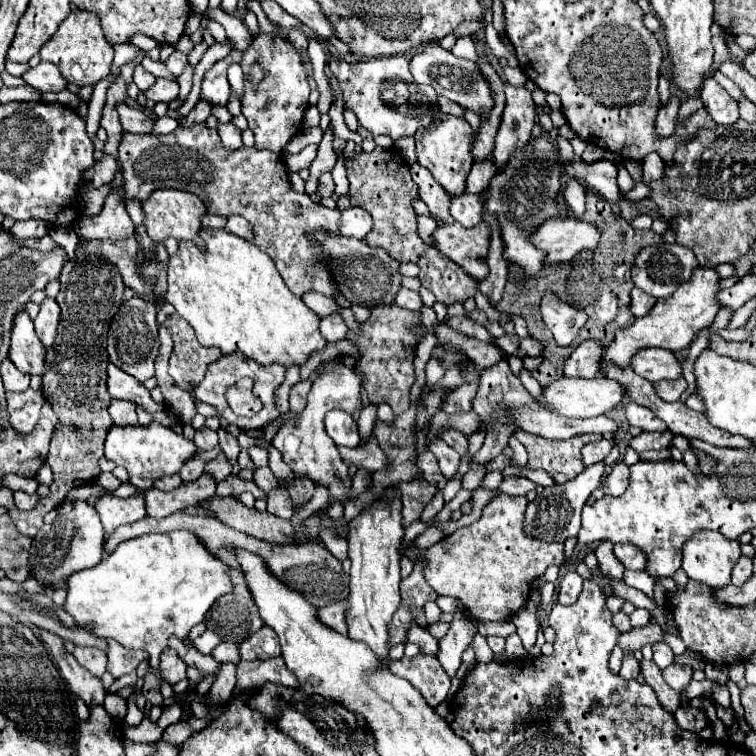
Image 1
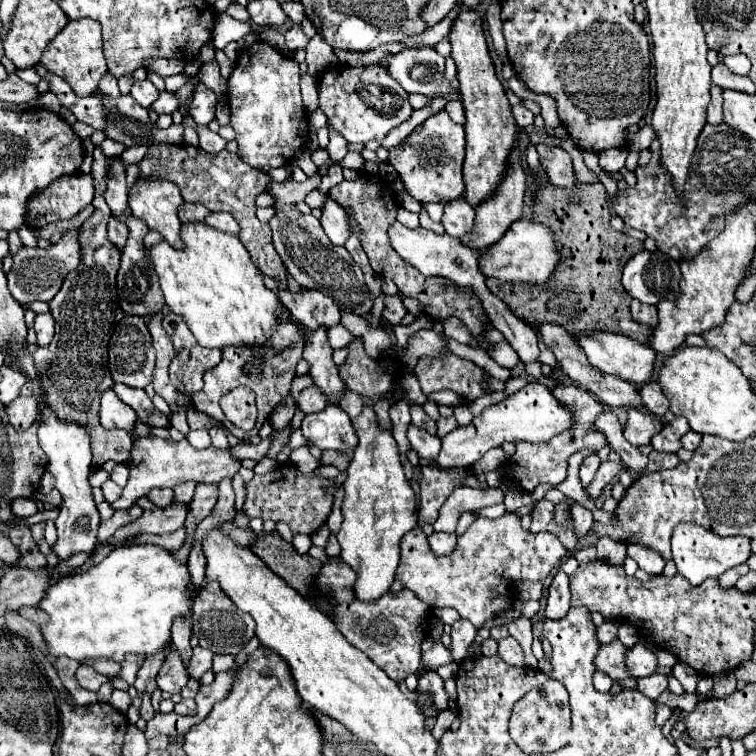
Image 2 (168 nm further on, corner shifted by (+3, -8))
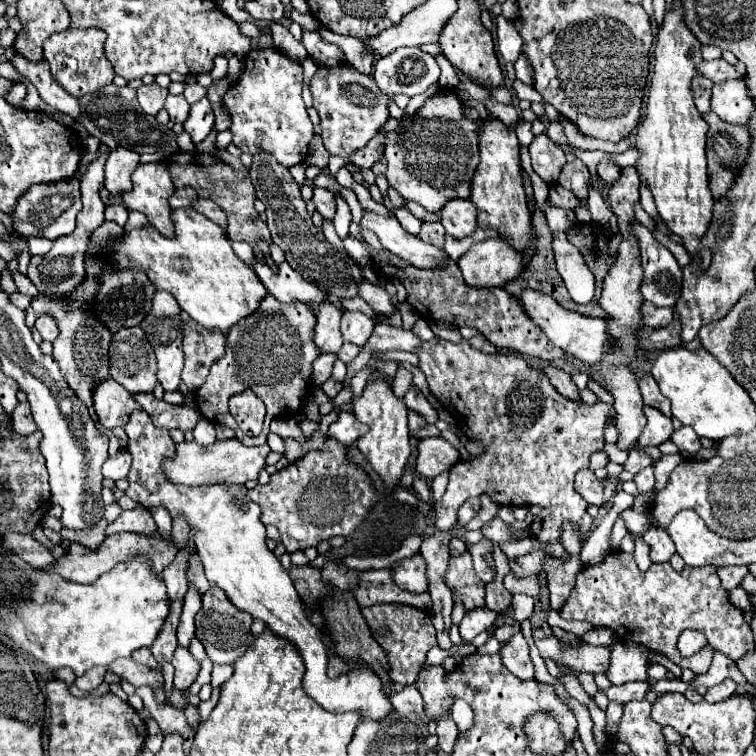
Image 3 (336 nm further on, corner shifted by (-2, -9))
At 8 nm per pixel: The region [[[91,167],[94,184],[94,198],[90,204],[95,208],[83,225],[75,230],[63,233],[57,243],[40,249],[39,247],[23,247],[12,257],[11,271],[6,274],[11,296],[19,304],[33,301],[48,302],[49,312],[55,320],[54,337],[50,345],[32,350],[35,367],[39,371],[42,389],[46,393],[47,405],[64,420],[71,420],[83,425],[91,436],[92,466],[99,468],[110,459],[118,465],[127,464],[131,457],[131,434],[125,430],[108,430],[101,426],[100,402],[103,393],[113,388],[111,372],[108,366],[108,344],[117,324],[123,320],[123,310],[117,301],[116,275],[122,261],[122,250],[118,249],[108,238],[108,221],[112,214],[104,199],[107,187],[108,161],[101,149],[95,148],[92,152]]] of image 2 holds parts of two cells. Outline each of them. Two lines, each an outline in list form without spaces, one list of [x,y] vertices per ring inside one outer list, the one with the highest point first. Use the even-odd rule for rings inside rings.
[[[101,149],[92,152],[91,167],[95,208],[82,225],[79,266],[64,278],[59,292],[49,302],[49,312],[55,320],[54,337],[50,345],[32,350],[39,371],[47,405],[64,420],[83,425],[91,436],[92,466],[99,468],[110,459],[118,465],[127,464],[131,457],[131,434],[125,430],[108,430],[101,426],[100,402],[103,393],[113,388],[108,366],[108,344],[117,324],[123,320],[123,310],[117,301],[116,275],[122,261],[122,250],[108,238],[108,221],[112,214],[104,199],[107,187],[108,161]]]
[[[82,226],[63,233],[63,237],[47,249],[40,249],[39,247],[32,249],[32,247],[27,246],[19,249],[19,252],[12,257],[11,271],[6,274],[8,288],[15,301],[19,304],[33,301],[49,302],[55,297],[67,274],[79,266],[81,260],[79,241],[81,233]]]

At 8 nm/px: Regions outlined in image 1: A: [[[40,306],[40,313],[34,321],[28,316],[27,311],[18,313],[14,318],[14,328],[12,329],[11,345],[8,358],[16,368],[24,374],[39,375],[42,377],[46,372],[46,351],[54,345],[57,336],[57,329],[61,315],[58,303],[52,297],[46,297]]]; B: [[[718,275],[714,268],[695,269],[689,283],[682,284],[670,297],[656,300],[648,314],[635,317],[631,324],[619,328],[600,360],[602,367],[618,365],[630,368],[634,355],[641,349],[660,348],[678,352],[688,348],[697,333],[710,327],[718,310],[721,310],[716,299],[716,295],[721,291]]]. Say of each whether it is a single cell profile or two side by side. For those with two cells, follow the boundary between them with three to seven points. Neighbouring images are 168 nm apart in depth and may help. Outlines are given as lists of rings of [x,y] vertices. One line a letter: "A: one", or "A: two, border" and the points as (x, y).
A: two, border (33, 321), (34, 332), (46, 348)
B: one

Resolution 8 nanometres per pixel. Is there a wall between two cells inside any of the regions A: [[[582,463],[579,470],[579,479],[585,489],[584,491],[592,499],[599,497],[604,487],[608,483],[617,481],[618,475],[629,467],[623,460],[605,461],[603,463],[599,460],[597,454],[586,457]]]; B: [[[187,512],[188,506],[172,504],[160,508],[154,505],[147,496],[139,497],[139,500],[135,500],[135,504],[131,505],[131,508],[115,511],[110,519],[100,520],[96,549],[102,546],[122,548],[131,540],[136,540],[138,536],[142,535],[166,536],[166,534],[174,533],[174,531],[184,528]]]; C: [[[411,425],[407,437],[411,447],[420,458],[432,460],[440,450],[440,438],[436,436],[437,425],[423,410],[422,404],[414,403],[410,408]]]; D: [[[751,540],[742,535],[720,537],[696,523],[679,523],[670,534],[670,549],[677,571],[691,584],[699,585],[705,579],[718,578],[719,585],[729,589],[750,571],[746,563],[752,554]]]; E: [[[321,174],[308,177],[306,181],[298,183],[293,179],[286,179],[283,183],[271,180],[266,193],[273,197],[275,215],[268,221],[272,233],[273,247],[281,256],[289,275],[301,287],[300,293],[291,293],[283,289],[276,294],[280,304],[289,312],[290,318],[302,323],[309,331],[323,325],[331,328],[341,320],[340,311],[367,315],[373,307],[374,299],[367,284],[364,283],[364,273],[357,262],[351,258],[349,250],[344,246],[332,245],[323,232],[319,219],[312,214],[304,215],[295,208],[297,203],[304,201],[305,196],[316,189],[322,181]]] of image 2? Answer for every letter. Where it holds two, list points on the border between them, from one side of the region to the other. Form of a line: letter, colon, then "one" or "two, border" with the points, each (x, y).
A: two, border (602, 462), (596, 470), (594, 479), (588, 487), (584, 488)
B: two, border (135, 504), (139, 507), (141, 513), (134, 520), (121, 526), (104, 541), (98, 542)
C: two, border (411, 424), (423, 429), (435, 435)
D: two, border (745, 564), (742, 562), (728, 568), (718, 578)
E: two, border (305, 289), (314, 288), (327, 293), (340, 310)

